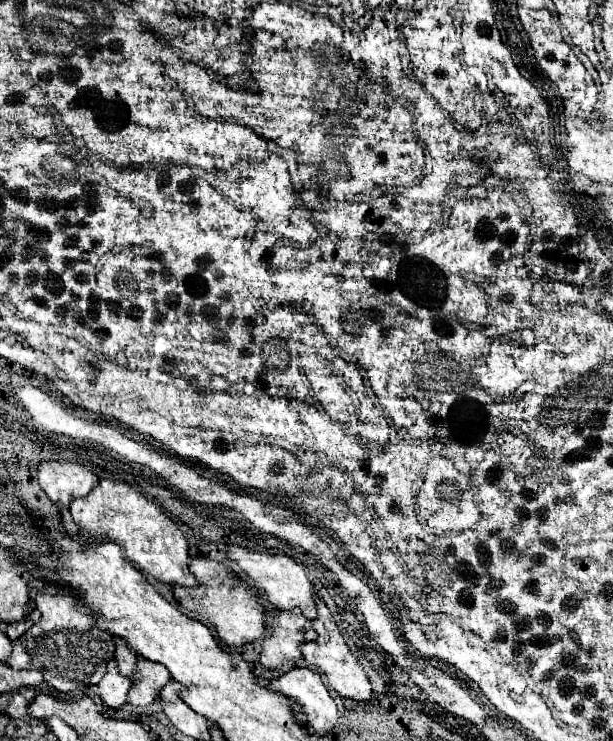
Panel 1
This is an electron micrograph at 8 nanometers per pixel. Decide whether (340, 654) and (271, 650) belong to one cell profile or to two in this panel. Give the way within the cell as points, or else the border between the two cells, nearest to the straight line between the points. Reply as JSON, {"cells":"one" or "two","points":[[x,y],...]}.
{"cells":"two","points":[[304,662],[303,653],[301,652],[301,646],[305,644],[305,642],[318,640],[317,631],[313,628],[311,621]]}

